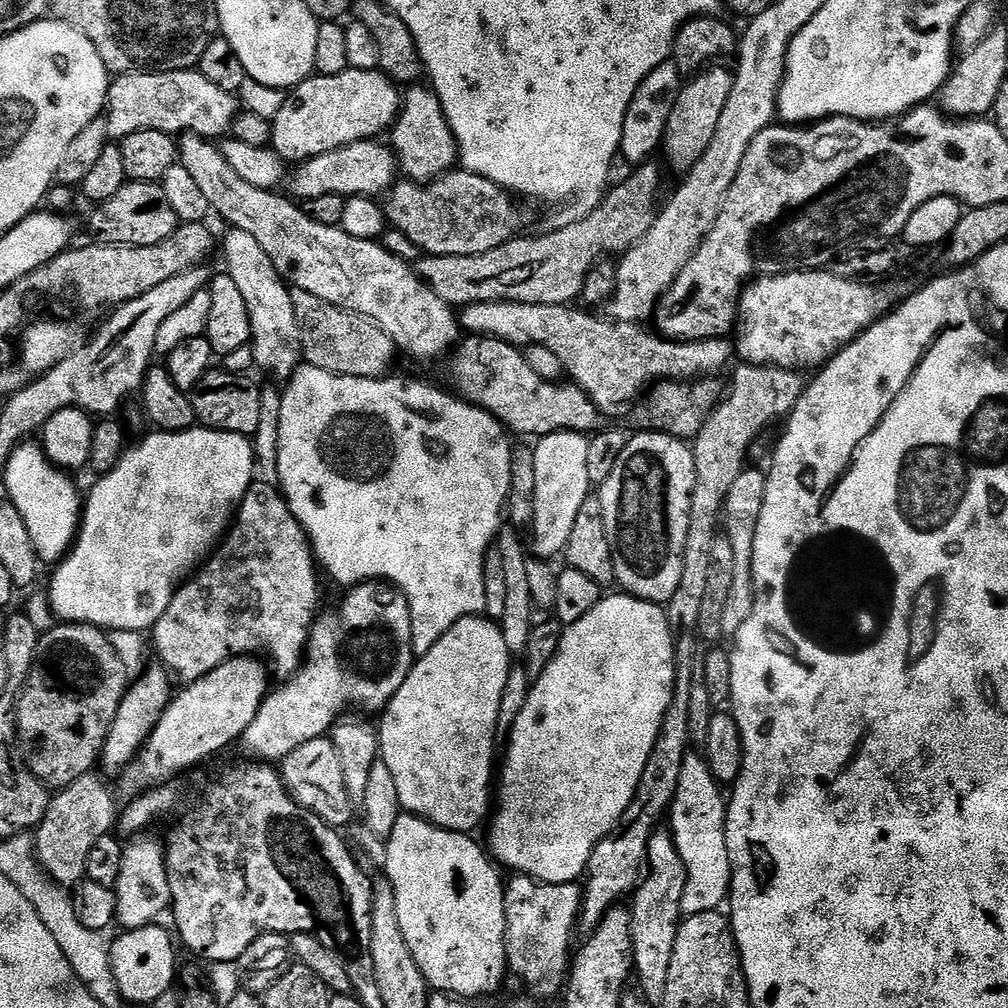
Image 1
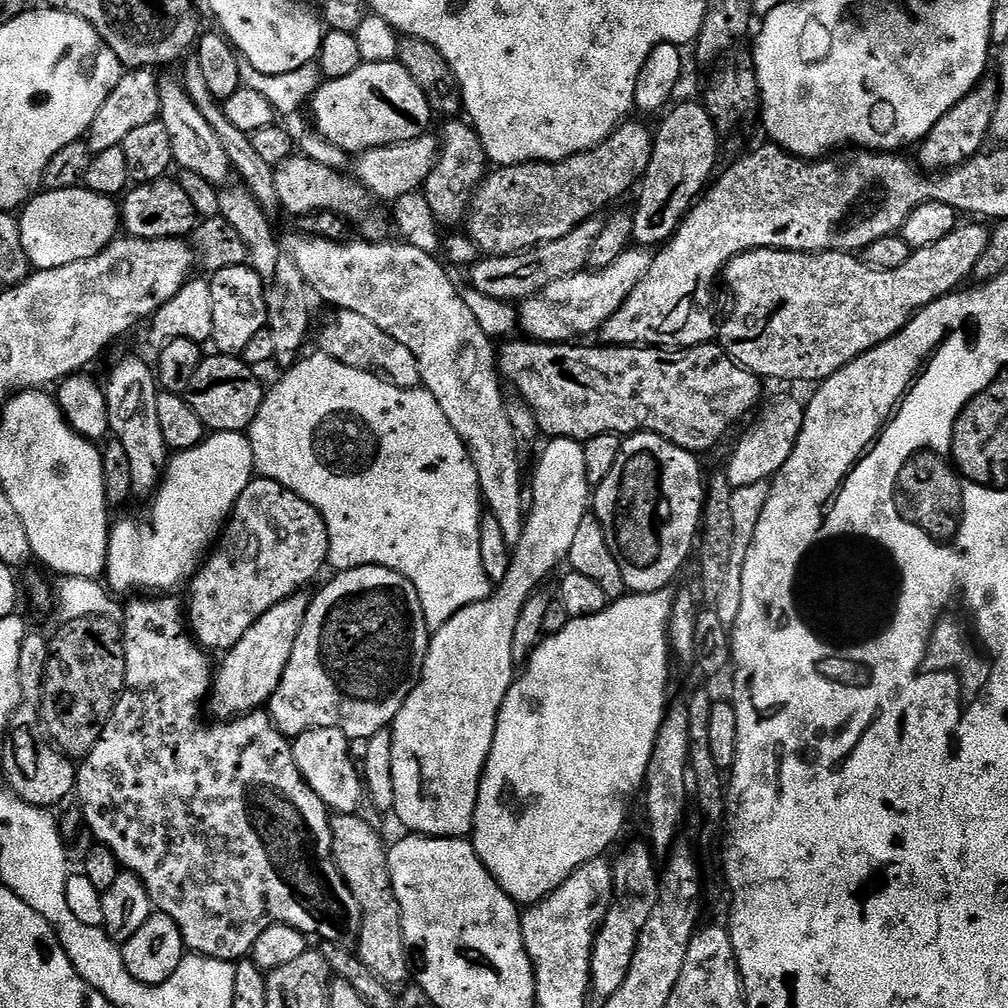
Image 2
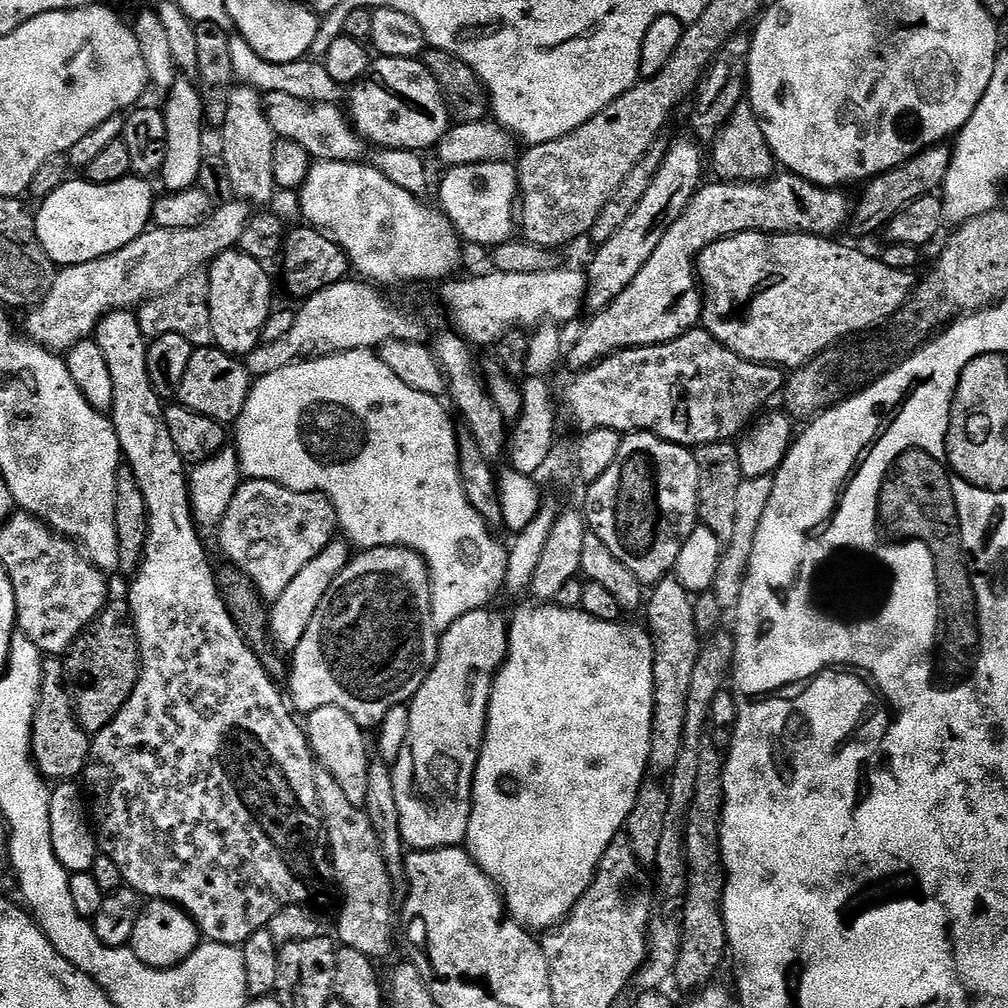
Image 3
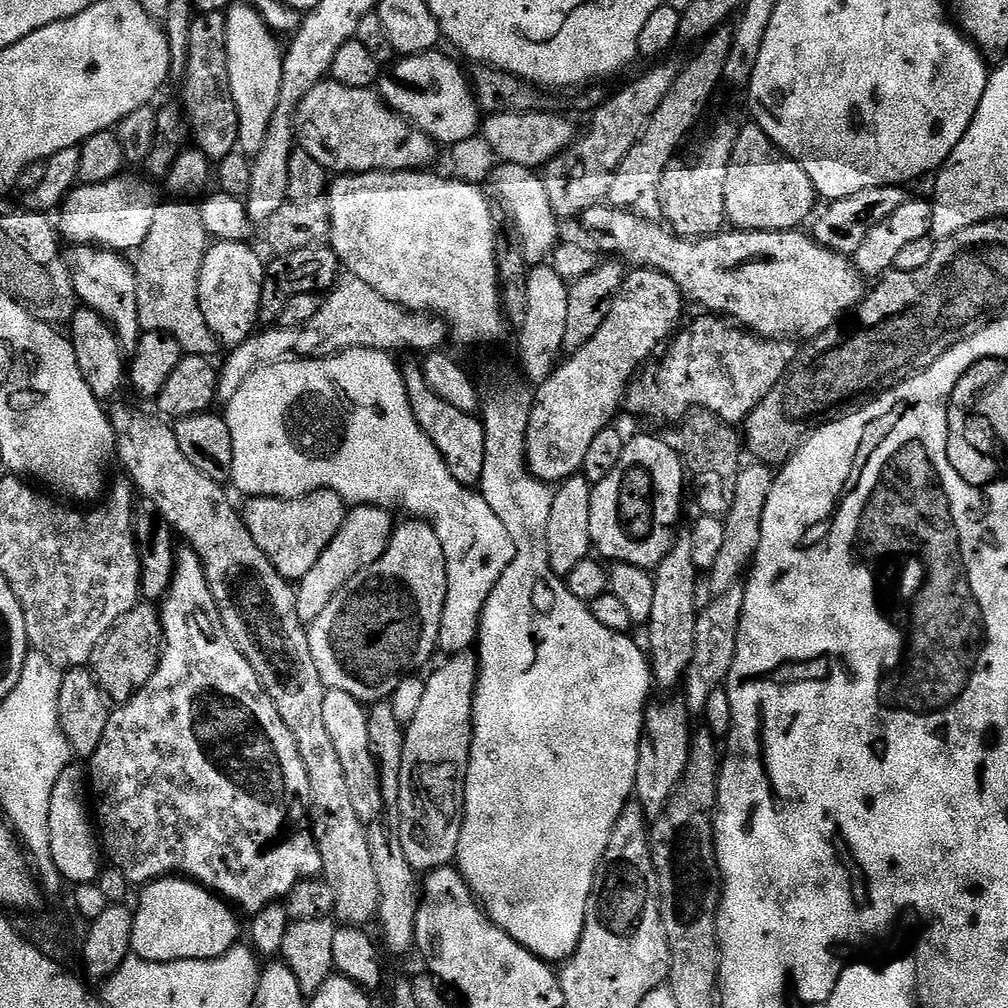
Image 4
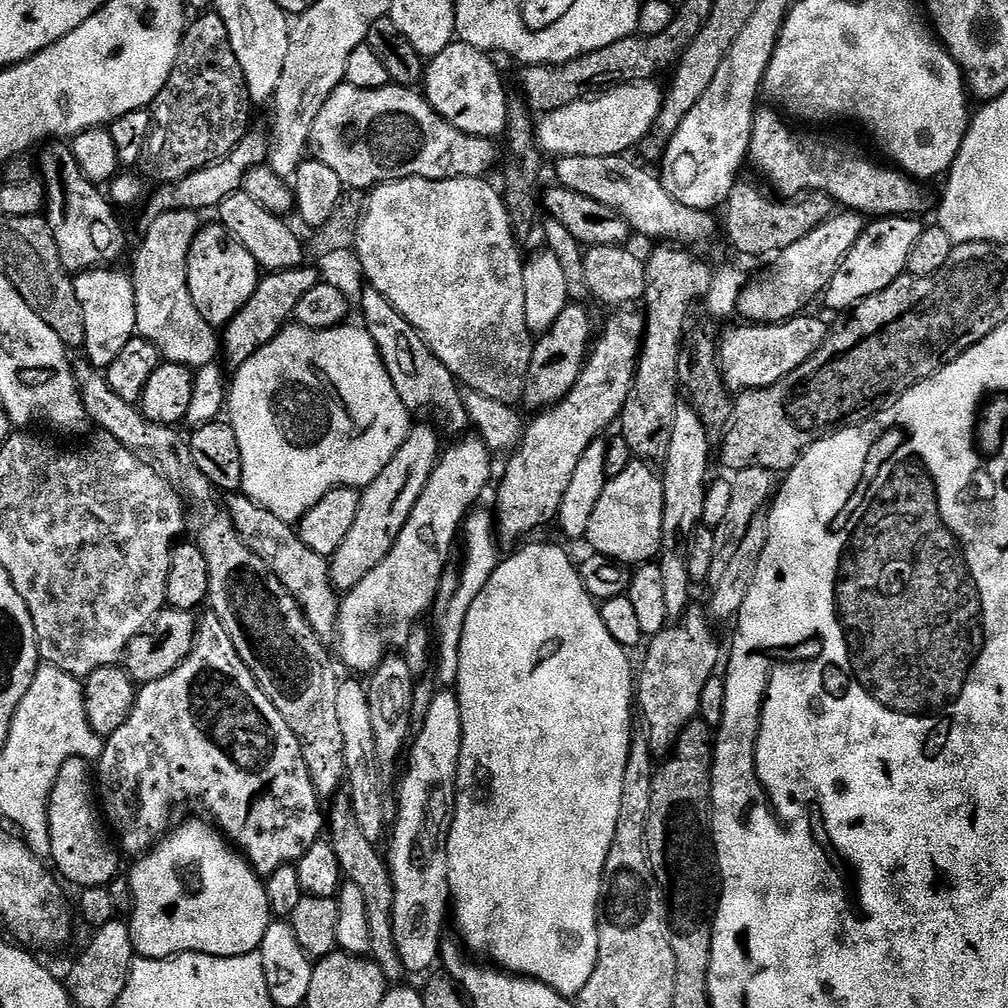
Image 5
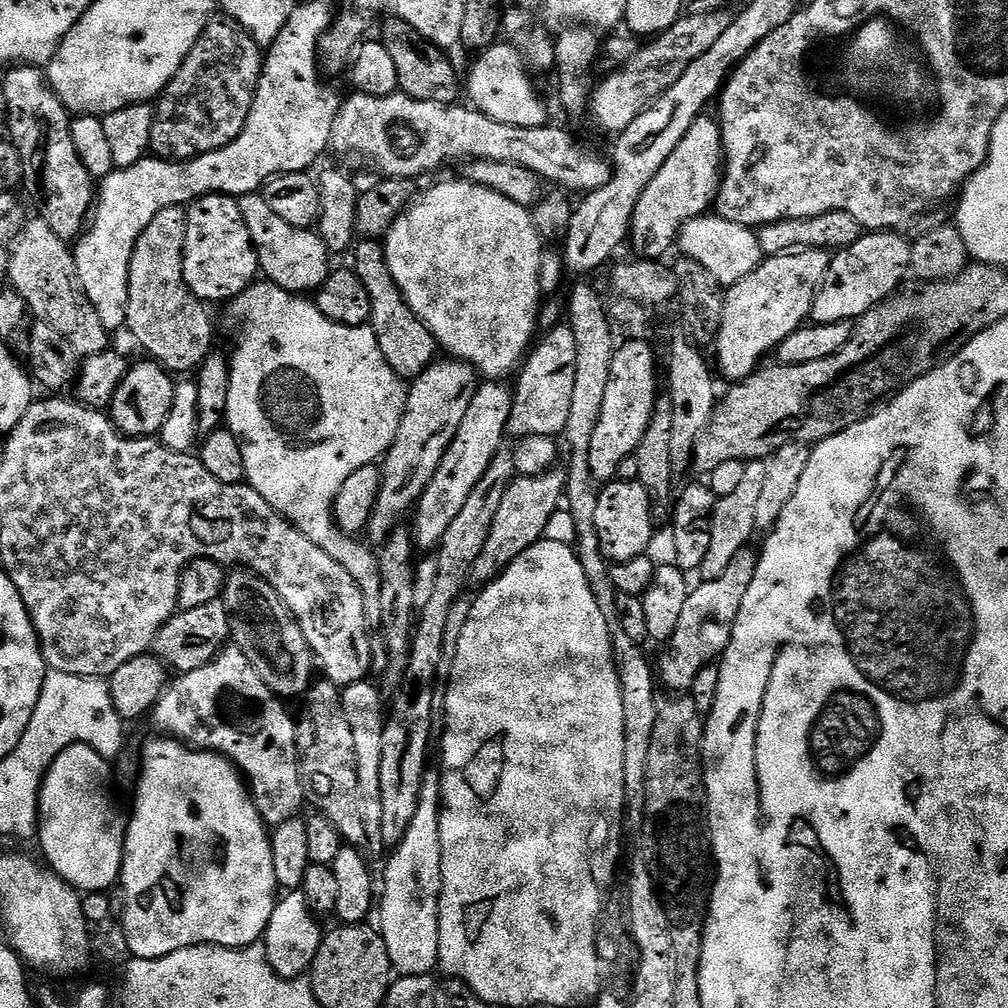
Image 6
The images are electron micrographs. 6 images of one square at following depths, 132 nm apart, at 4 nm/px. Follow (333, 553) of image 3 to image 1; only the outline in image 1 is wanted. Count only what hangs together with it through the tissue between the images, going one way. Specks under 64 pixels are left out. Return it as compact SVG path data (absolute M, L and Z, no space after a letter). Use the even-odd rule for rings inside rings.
M242 656L238 659L228 660L227 663L215 668L210 672L210 674L204 676L202 679L193 681L189 686L184 686L184 689L182 689L181 692L179 689L179 691L171 697L168 708L164 712L159 723L156 724L156 728L148 739L148 743L141 748L138 759L131 765L130 773L132 772L132 784L134 787L140 788L136 790L147 790L167 785L169 782L175 781L172 779L174 779L179 772L184 772L187 768L196 768L203 762L203 760L208 760L211 756L218 755L223 748L230 747L235 740L237 743L237 741L243 737L245 730L250 726L250 722L254 722L254 718L258 714L258 710L262 706L262 702L266 697L268 697L268 693L270 691L270 685L268 685L268 672L270 676L269 665L265 663L263 659L257 658L256 656Z

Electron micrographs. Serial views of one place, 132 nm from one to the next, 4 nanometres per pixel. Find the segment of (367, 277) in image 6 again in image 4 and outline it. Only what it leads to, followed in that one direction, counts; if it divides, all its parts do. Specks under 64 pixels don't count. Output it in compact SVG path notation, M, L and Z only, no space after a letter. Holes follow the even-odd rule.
M408 358L412 360L403 361L400 364L400 373L406 386L406 394L410 398L410 410L414 410L414 418L418 426L434 442L438 454L446 462L446 470L464 488L475 489L482 478L482 466L486 463L486 434L484 433L484 421L479 415L463 412L450 406L443 398L438 398L430 390L426 382L424 365L419 359Z

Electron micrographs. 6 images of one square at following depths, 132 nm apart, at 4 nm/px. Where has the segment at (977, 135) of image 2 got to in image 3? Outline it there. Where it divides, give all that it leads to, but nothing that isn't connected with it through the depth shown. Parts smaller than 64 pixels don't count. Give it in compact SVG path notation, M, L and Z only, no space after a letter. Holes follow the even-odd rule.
M947 143L935 144L924 152L919 152L913 160L899 164L894 170L883 172L873 180L867 181L864 193L860 196L860 205L855 205L850 216L850 229L856 236L872 236L876 231L887 229L888 223L906 206L918 198L931 196L943 189L946 170L950 170L952 149Z

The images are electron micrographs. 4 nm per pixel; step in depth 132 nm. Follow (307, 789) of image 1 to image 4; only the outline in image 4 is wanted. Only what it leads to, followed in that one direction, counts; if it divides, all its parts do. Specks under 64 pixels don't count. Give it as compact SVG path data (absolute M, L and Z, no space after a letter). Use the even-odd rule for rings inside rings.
M328 690L322 702L322 722L326 722L326 731L330 733L330 742L338 750L342 760L342 771L346 774L346 786L350 786L350 799L354 802L354 814L365 822L375 821L384 811L382 790L380 789L380 770L370 750L368 733L368 713L359 700L350 698L342 690Z

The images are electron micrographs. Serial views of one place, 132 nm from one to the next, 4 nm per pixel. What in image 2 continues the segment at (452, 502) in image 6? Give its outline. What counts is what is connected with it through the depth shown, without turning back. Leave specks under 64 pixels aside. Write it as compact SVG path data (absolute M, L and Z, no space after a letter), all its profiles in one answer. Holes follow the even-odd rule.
M371 564L351 568L345 572L336 572L333 577L333 580L317 596L311 597L308 613L302 622L302 630L298 630L298 642L294 642L294 650L290 654L290 662L282 674L282 682L270 701L270 715L272 721L276 723L277 730L289 738L301 736L302 733L315 728L341 728L348 735L349 741L367 742L371 736L385 731L391 725L392 721L396 719L398 710L402 710L406 698L420 681L428 653L430 629L426 622L426 614L422 614L422 602L418 598L418 590L414 590L414 586L402 574Z

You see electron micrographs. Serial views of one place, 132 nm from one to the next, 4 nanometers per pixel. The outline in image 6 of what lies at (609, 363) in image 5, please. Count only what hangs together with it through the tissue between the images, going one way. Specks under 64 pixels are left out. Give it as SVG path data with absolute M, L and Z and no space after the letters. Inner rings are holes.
M556 466L541 476L516 476L512 485L506 490L502 498L502 507L494 518L494 526L490 526L490 538L486 538L486 546L482 546L482 554L472 567L471 583L476 586L491 584L501 572L507 570L510 562L518 558L530 546L539 540L545 539L548 523L556 512L556 507L561 507L564 500L564 487L566 486L567 471Z

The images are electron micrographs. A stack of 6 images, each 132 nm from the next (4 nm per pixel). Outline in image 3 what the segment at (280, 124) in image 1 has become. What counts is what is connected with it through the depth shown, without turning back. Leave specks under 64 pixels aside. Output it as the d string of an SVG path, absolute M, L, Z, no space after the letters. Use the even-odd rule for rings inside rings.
M389 56L373 59L368 65L367 74L358 83L351 85L346 100L346 112L360 139L377 149L400 149L402 151L427 153L427 148L435 149L440 139L450 127L448 107L440 92L436 79L419 59L399 60Z

